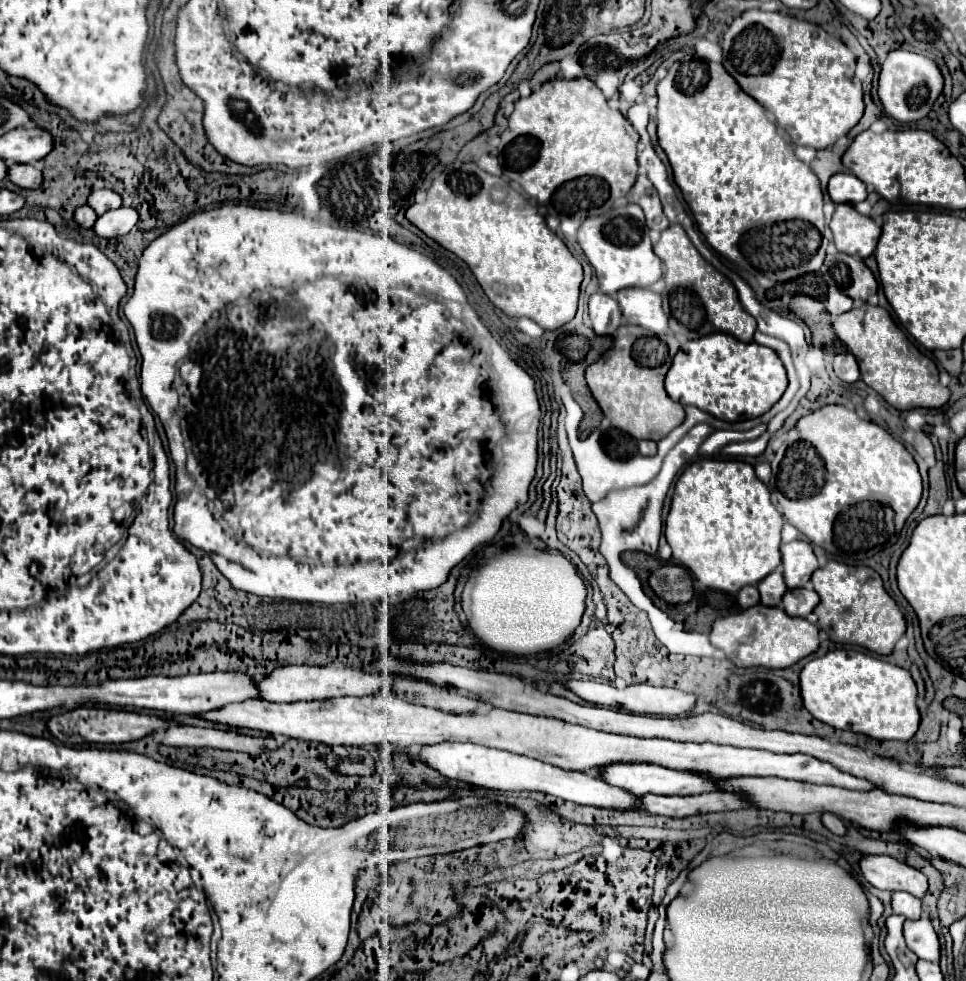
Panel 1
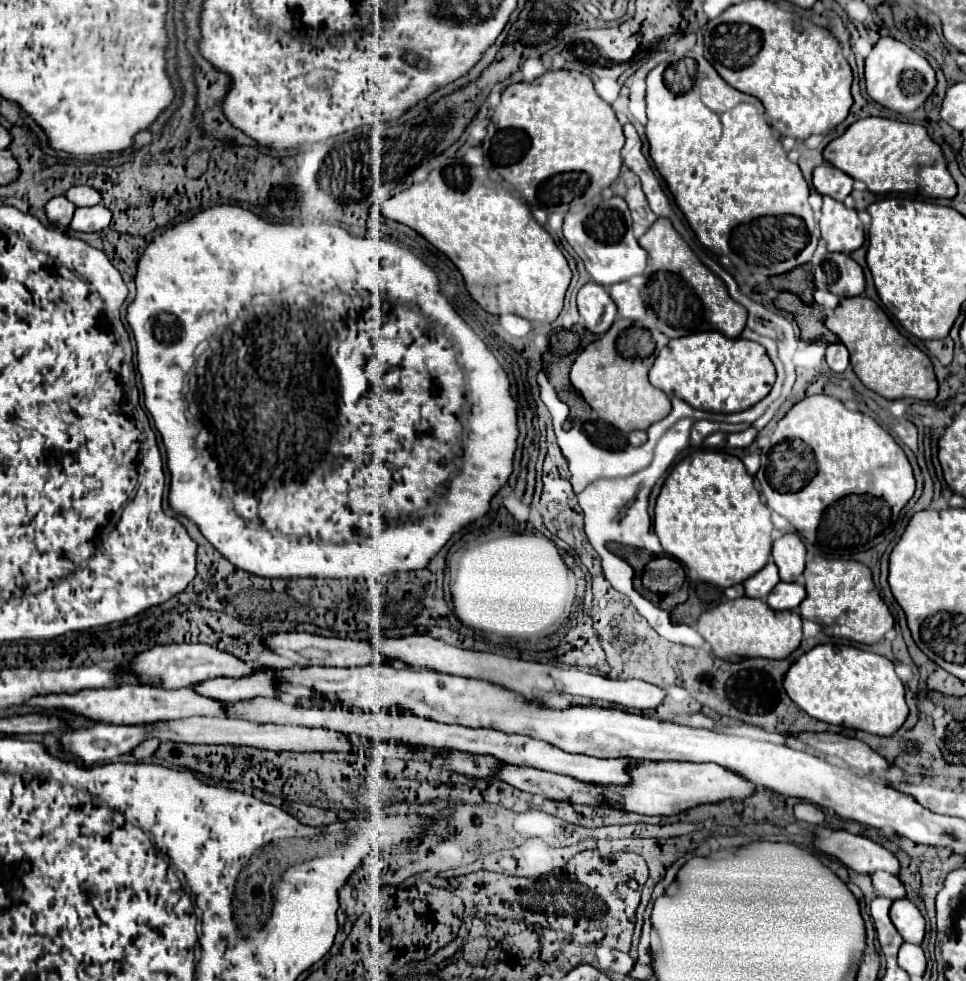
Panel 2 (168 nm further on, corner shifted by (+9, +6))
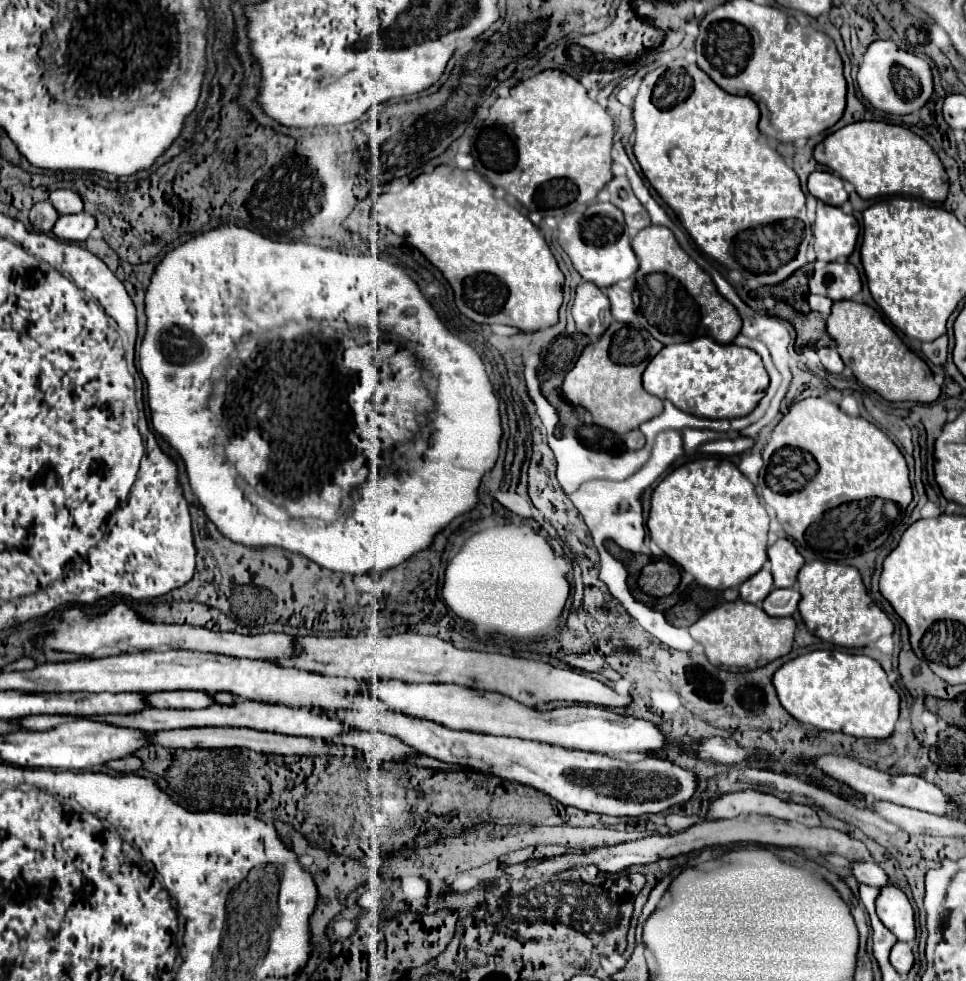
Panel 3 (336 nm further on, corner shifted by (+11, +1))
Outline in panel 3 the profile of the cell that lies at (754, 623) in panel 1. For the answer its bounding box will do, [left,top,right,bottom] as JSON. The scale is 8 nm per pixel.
[690,601,796,669]

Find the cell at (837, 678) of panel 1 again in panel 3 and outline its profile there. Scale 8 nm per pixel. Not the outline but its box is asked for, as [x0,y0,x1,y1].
[772,651,900,739]

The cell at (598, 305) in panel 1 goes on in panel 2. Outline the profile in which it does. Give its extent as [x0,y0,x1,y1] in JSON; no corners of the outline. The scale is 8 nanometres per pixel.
[578,282,618,334]

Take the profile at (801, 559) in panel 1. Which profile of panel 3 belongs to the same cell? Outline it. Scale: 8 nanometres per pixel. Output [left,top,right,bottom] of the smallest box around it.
[768,539,804,587]

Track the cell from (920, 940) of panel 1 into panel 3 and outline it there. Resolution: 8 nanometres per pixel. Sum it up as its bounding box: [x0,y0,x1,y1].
[876,885,916,941]

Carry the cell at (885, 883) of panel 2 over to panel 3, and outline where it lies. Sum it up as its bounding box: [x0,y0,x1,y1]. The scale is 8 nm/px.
[852,861,888,889]

